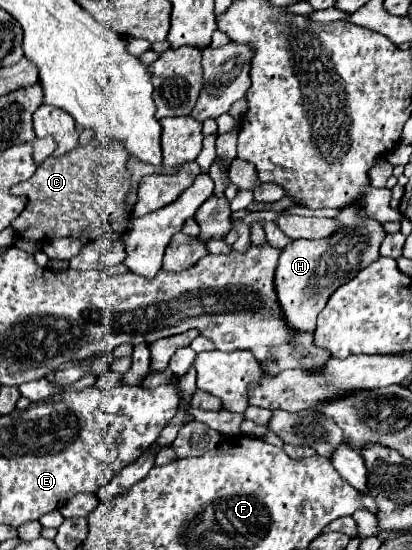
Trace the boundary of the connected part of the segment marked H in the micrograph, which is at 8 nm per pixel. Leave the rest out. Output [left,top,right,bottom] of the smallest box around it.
[276,207,384,331]

